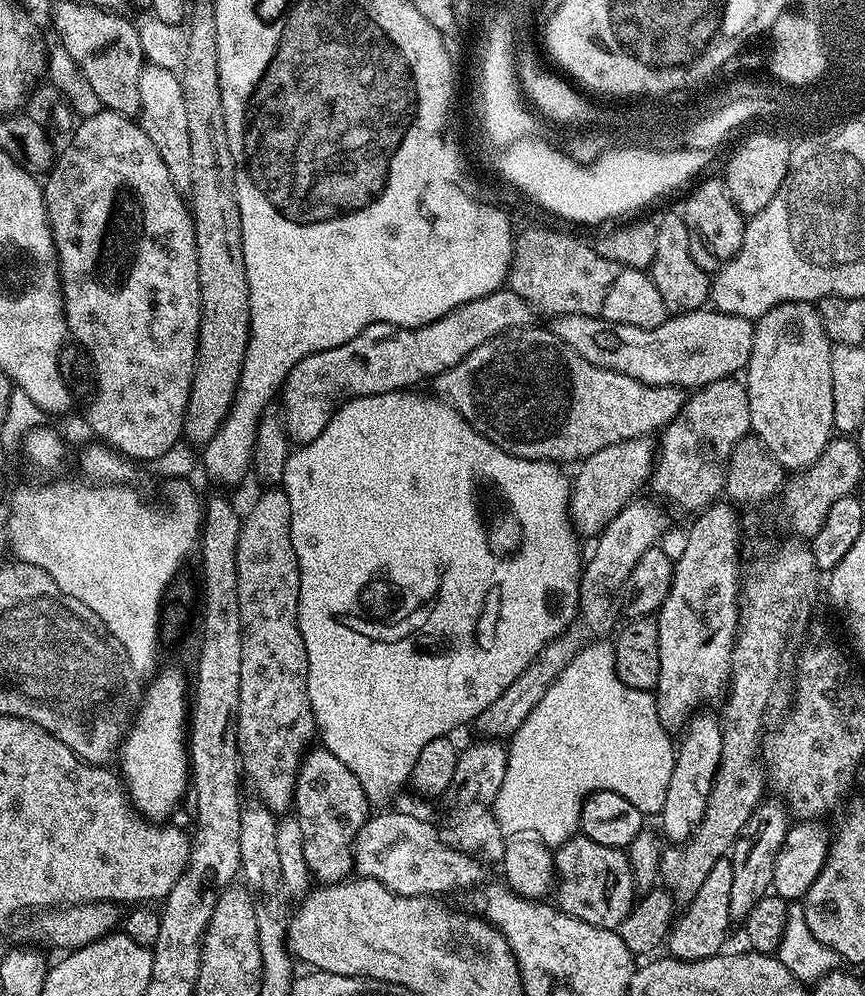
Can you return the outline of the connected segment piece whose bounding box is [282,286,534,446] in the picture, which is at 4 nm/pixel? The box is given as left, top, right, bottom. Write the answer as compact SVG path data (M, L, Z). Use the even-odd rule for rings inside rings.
M505 286L482 298L466 302L452 312L447 312L440 320L424 324L420 328L400 328L396 324L371 324L342 346L315 352L302 358L302 362L298 362L289 370L282 385L282 400L284 396L282 419L289 441L296 446L314 442L314 438L318 438L318 434L326 430L330 418L344 403L346 397L373 396L420 386L416 384L422 383L423 380L431 381L446 370L458 366L458 362L462 362L462 358L466 358L470 350L478 350L478 346L494 339L495 336L501 336L503 332L513 328L531 325L532 316L534 317L534 309L522 298L518 298L518 294L514 294L511 288Z

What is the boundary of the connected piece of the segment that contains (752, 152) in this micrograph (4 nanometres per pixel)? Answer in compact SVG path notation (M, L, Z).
M756 132L753 136L746 137L733 150L732 157L729 158L728 165L725 166L724 173L722 173L722 179L730 198L736 203L736 209L744 213L745 217L757 216L763 208L770 206L770 198L774 198L774 194L778 194L778 186L782 186L782 182L788 173L792 144L789 141L784 141L787 139L783 135L774 135L776 136L771 136L768 132Z

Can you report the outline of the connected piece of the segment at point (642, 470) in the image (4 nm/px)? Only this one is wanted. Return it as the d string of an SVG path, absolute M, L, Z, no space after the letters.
M651 439L623 440L614 446L606 446L594 454L590 454L579 465L580 468L570 480L570 495L568 497L568 515L572 527L581 537L595 538L603 532L605 526L627 506L629 500L637 495L640 487L649 483L654 467L654 444Z

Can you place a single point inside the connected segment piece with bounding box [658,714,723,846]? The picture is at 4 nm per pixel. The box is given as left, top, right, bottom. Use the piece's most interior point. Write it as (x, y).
(698, 757)

